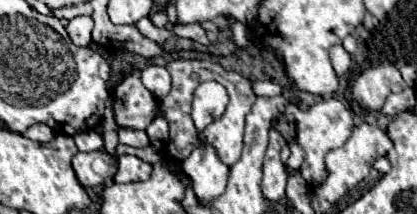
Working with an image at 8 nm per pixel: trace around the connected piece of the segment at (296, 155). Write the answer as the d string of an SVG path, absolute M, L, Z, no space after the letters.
M291 141L289 147L291 147L291 157L289 157L289 161L285 163L285 171L287 171L289 175L293 175L293 173L301 167L301 163L303 163L303 151L299 151L299 147L295 147L295 141Z

